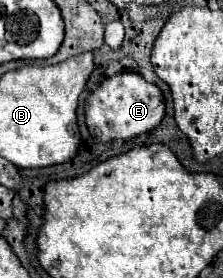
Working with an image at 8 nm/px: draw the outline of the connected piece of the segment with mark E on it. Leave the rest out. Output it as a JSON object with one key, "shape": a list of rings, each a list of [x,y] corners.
{"shape":[[[122,71],[114,77],[108,77],[86,99],[86,125],[90,135],[100,143],[108,143],[114,139],[130,141],[136,139],[138,135],[150,133],[160,125],[164,113],[166,113],[166,105],[162,91],[134,71]]]}

